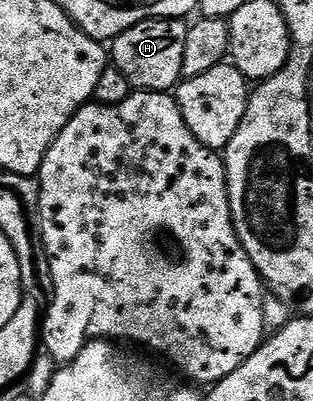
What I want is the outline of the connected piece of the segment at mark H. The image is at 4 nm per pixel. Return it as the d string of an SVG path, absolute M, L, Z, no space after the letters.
M146 19L113 40L109 47L110 62L129 77L132 88L174 92L183 79L187 28L188 24L181 19Z

